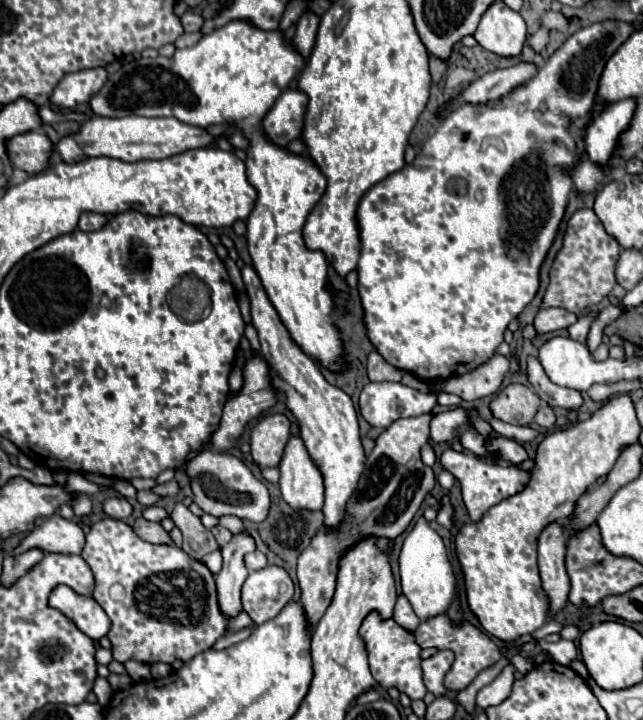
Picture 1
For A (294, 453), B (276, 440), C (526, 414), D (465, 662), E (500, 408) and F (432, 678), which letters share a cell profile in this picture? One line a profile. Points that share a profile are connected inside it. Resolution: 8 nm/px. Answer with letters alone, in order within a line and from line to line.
A
B
C E
D
F

